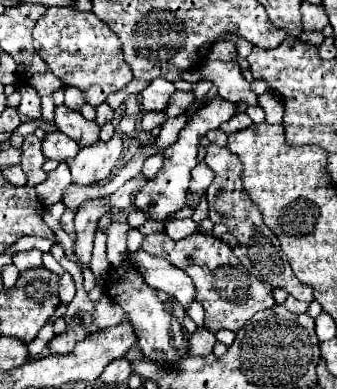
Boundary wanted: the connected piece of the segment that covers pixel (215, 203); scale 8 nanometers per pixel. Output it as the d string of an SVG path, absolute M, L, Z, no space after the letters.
M209 144L205 164L215 172L215 180L207 188L209 218L211 218L211 222L223 222L229 228L229 234L233 234L237 238L237 246L235 246L233 252L239 258L239 262L247 268L247 272L251 276L255 276L263 282L269 282L273 288L283 288L283 290L289 292L289 296L293 296L301 302L313 302L313 290L307 284L301 284L295 278L295 274L293 274L293 270L287 262L287 256L283 254L283 250L279 246L279 240L263 224L257 206L245 196L243 184L241 184L241 178L239 178L239 174L241 174L239 158L223 146Z

